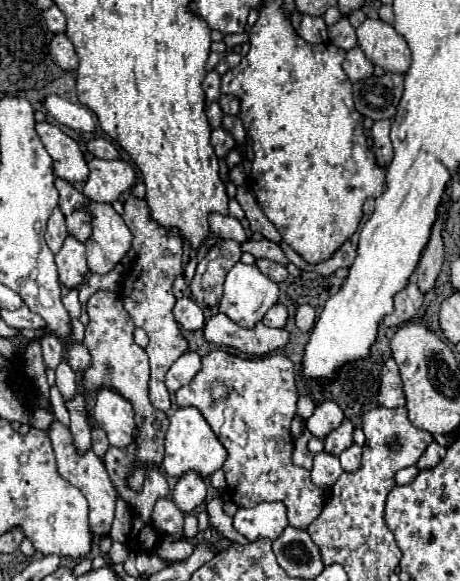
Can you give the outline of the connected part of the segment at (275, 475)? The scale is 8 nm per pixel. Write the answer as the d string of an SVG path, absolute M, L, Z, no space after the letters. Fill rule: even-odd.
M213 350L201 358L201 370L191 380L191 384L177 390L177 404L181 408L195 406L211 430L219 436L223 426L225 408L233 408L235 416L241 416L249 426L245 446L229 444L227 460L223 464L227 492L239 508L251 508L259 502L283 502L287 506L289 526L307 530L307 526L323 510L323 490L315 486L309 478L309 470L293 464L293 438L291 420L297 412L297 386L293 362L283 354L269 354L261 358L239 358L225 350ZM223 380L229 388L229 396L223 402L211 398L211 384Z

